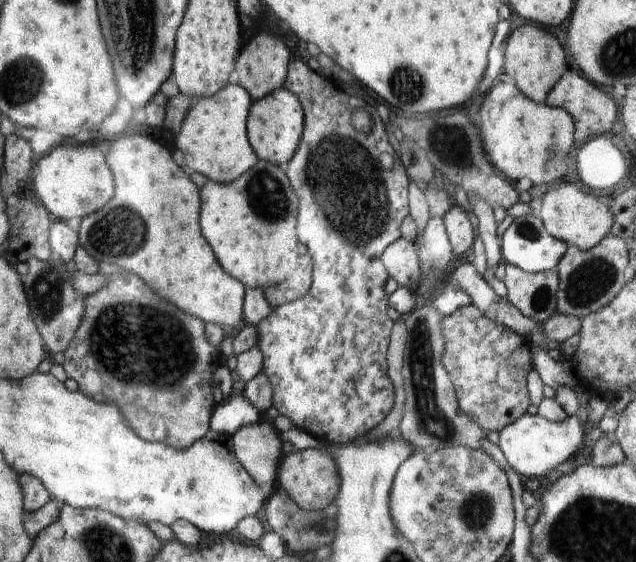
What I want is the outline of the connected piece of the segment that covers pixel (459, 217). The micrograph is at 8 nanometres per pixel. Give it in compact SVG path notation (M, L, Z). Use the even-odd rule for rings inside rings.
M454 203L446 211L443 220L448 241L450 242L451 255L458 257L470 250L475 237L474 228L466 211Z

